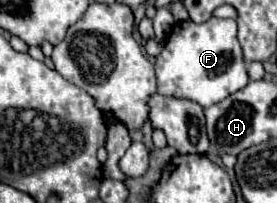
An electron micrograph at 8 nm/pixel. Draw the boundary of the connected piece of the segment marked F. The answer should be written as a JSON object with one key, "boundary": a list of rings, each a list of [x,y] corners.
{"boundary":[[[211,17],[205,23],[177,23],[167,35],[161,53],[155,57],[155,75],[157,93],[177,99],[191,99],[201,107],[215,105],[237,89],[243,89],[249,75],[243,49],[237,39],[237,21]]]}

